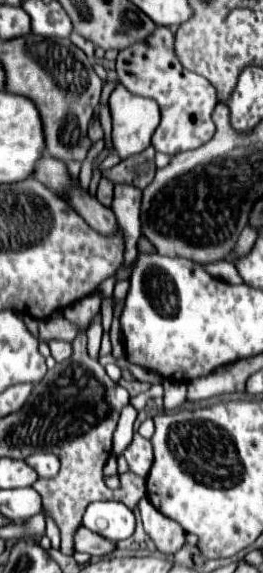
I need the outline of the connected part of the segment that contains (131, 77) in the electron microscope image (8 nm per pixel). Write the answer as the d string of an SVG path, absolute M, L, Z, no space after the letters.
M158 26L146 40L120 50L116 72L120 82L132 94L154 98L158 102L162 122L152 136L152 146L156 148L156 152L174 156L182 150L200 148L214 136L216 128L212 122L212 112L218 104L216 90L206 78L186 70L178 62L174 54L174 34L170 32L170 28Z

